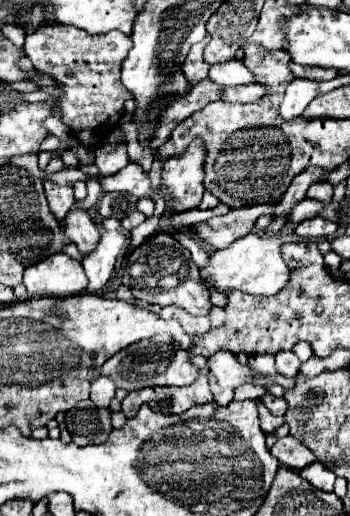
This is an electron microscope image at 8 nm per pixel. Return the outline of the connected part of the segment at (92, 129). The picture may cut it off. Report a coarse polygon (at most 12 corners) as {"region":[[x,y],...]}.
{"region":[[71,25],[27,35],[39,73],[63,85],[65,125],[103,145],[131,99],[121,31]]}

